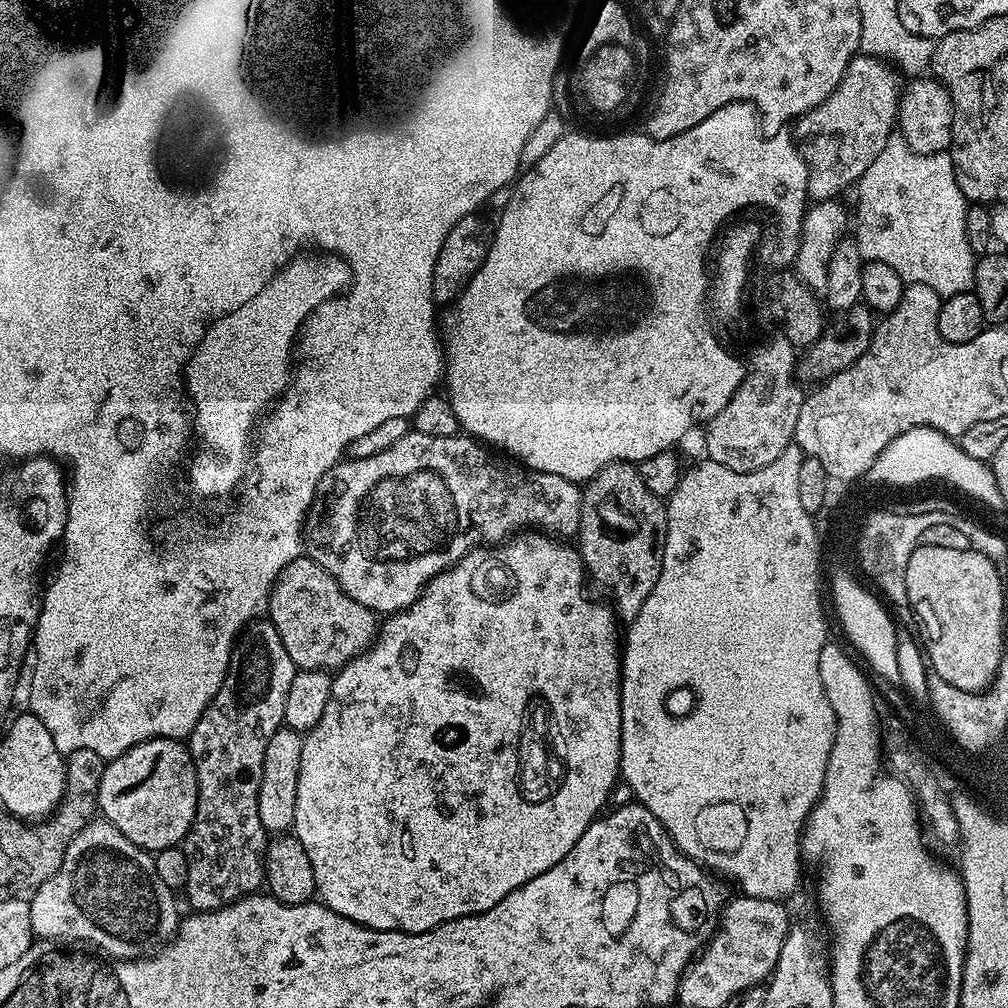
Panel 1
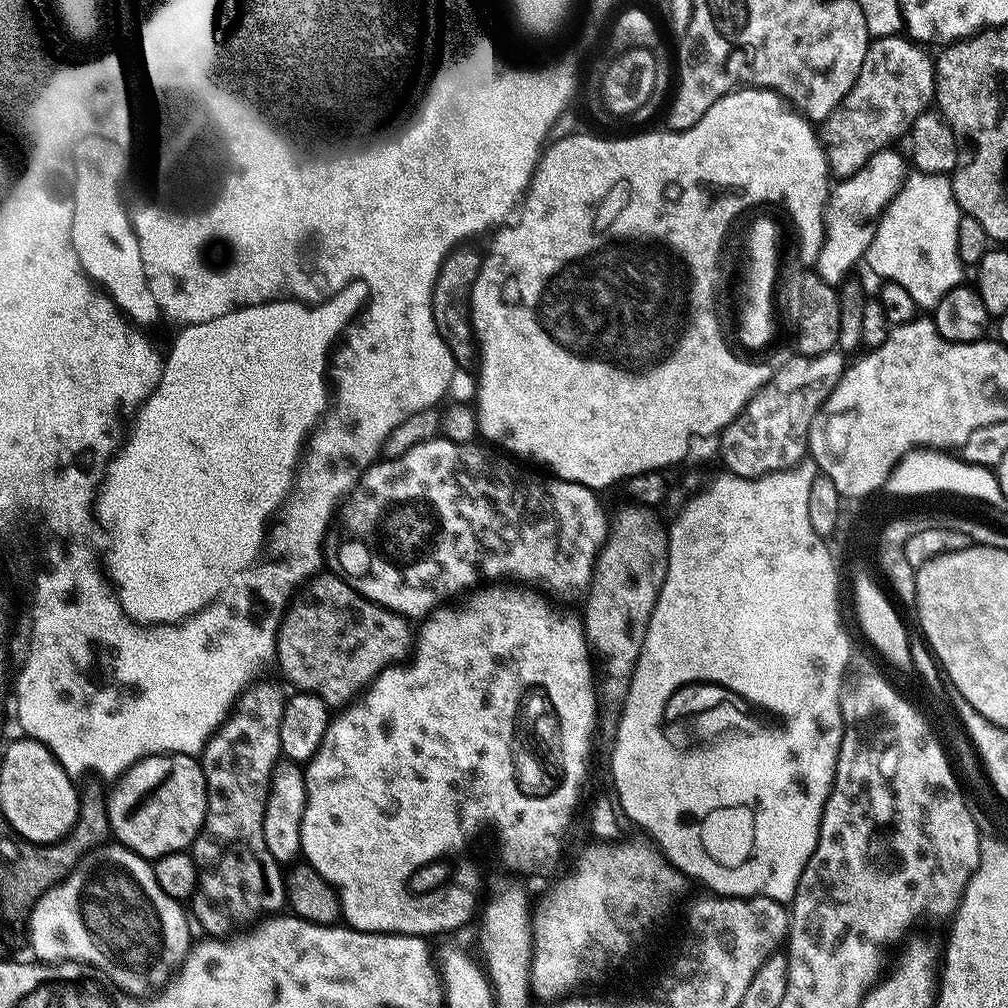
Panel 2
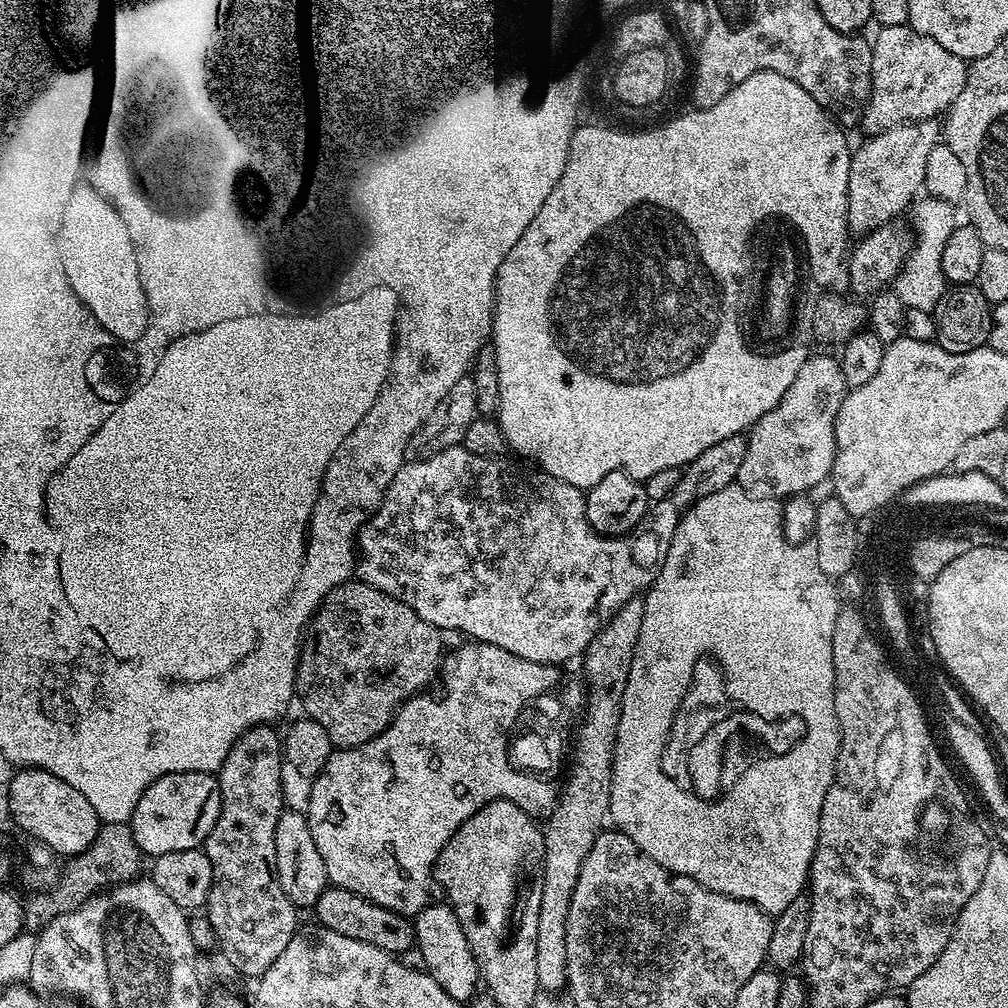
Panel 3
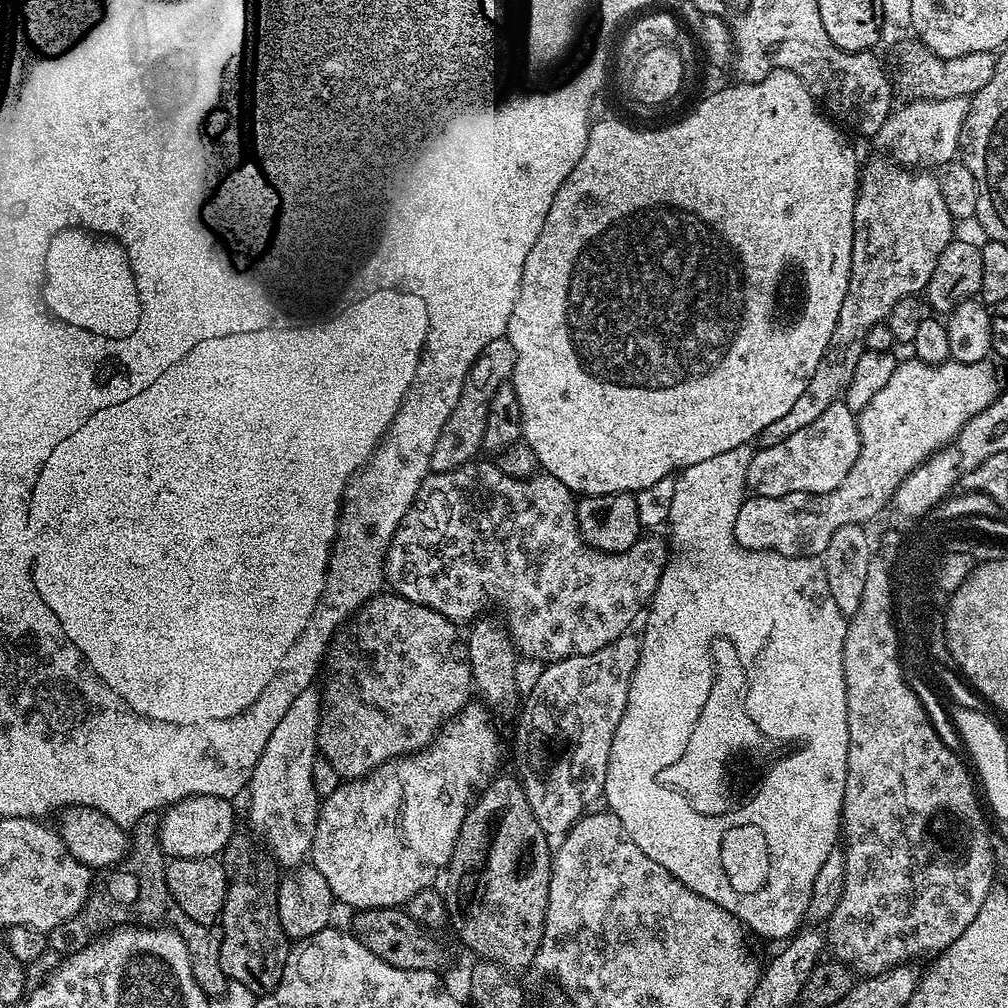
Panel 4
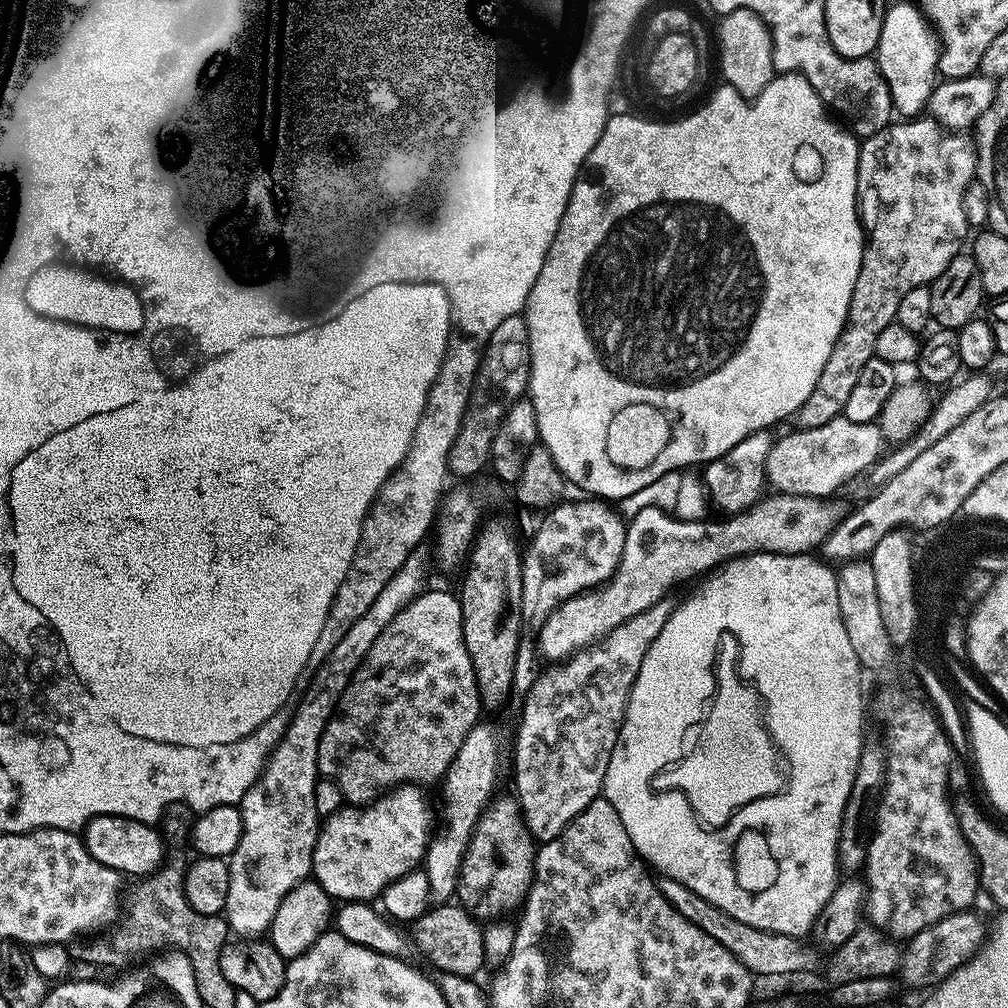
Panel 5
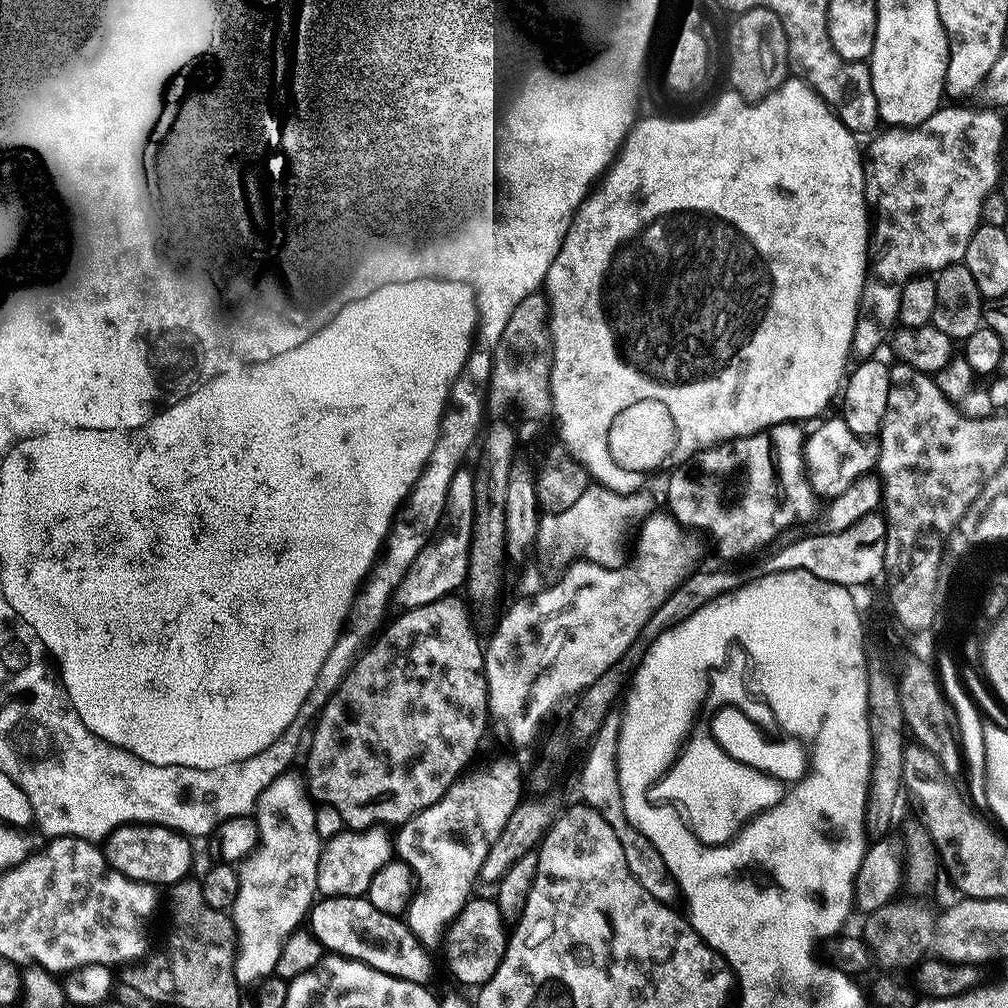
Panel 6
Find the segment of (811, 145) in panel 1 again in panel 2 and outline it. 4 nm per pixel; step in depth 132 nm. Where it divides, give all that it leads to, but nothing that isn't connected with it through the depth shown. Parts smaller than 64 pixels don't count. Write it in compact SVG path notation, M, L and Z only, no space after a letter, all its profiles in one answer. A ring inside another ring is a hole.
M904 34L881 36L869 43L858 82L854 82L850 94L846 94L844 101L828 115L818 132L833 177L853 176L874 153L885 151L891 145L888 144L891 140L899 136L907 137L912 123L922 113L929 111L936 95L936 65L933 57L928 57L920 48L923 47Z

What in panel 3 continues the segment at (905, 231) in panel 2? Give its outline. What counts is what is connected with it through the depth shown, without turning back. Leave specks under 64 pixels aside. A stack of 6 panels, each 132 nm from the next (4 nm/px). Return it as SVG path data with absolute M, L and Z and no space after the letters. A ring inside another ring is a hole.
M924 196L911 209L912 220L918 234L918 244L911 247L907 253L900 271L894 281L894 290L898 298L902 298L905 309L924 310L931 313L936 307L938 298L942 298L946 281L944 271L941 270L942 247L946 244L956 225L956 218L952 210L953 205L946 200Z

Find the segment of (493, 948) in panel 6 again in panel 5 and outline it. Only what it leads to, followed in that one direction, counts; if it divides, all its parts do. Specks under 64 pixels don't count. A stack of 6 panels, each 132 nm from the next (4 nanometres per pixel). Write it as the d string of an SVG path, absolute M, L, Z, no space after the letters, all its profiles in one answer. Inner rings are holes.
M440 902L435 906L429 907L421 916L417 916L414 921L416 927L416 940L414 936L414 944L420 947L425 958L433 964L433 969L441 972L449 972L450 974L458 974L459 976L477 975L476 971L486 964L484 958L484 929L481 921L469 909L461 906L456 902Z

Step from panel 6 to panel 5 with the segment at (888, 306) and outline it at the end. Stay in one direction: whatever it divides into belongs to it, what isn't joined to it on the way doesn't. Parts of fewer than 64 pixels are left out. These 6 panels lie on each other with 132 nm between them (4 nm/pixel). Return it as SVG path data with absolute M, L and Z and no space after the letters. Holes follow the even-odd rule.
M908 118L904 124L889 123L878 134L867 137L860 144L858 158L858 186L856 198L860 210L860 222L864 226L866 239L862 266L858 270L858 282L854 282L854 294L850 298L850 310L844 323L844 332L834 342L822 374L818 374L816 388L810 390L810 398L802 402L794 420L801 429L826 426L826 422L841 419L844 407L850 398L850 390L862 375L862 366L874 359L878 334L894 323L898 314L898 302L910 290L931 285L932 281L950 266L956 256L961 255L963 246L970 236L964 199L968 188L977 179L976 141L960 130L944 127L935 118Z

